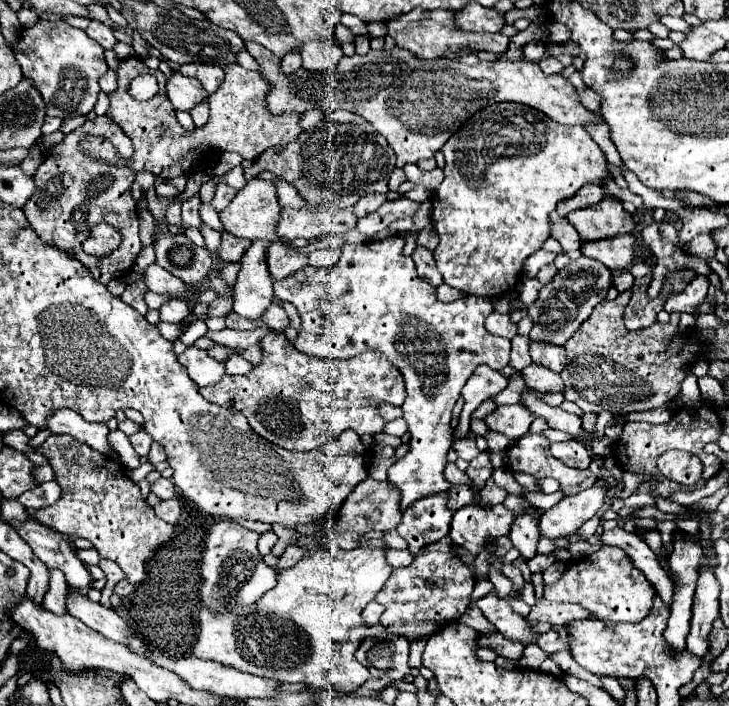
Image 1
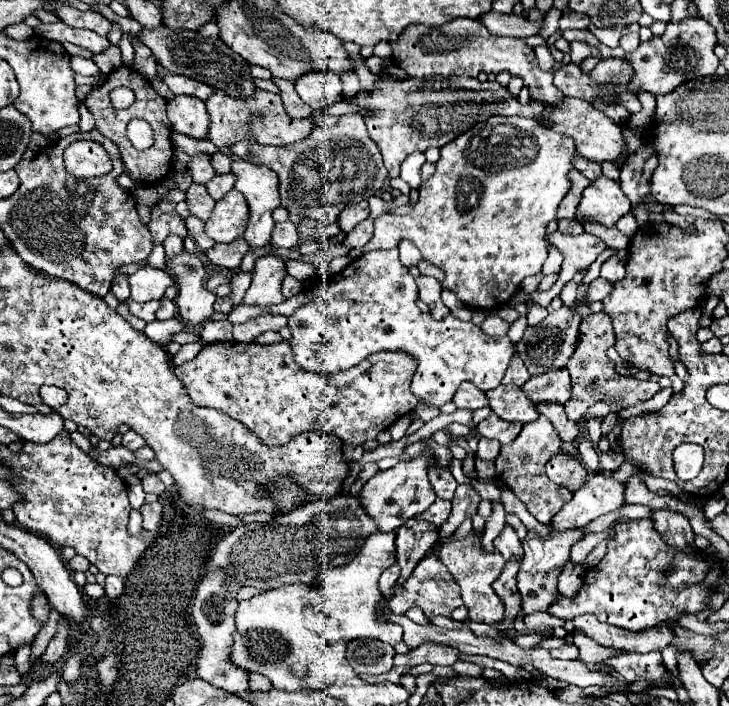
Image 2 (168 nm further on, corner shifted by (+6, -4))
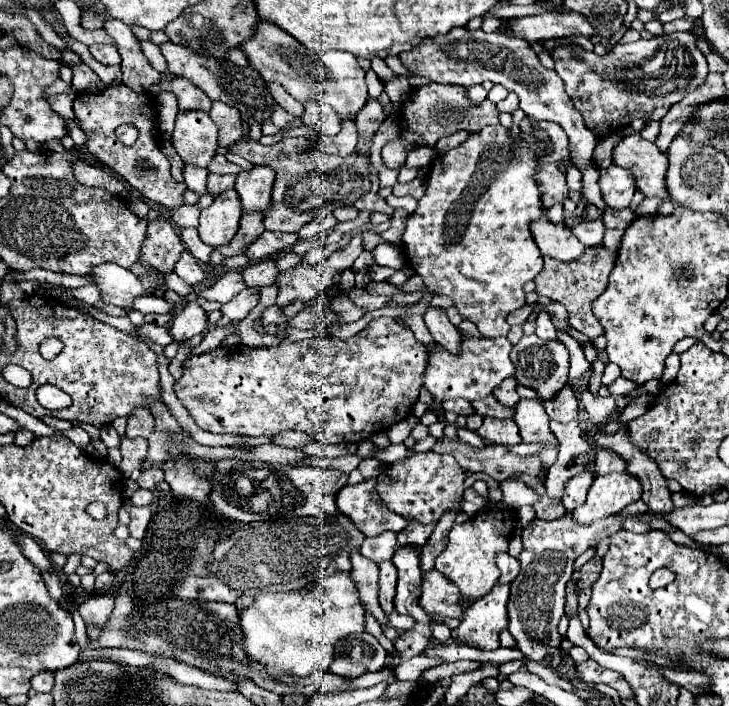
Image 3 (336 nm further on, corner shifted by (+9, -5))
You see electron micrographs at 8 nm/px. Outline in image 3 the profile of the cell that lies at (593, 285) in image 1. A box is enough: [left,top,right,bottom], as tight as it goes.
[511,336,569,400]

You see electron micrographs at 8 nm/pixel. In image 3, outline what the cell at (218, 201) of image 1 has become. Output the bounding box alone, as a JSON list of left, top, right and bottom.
[207,174,235,196]

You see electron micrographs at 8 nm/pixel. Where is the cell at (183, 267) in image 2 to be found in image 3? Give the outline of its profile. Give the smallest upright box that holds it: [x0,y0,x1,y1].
[169,302,207,344]

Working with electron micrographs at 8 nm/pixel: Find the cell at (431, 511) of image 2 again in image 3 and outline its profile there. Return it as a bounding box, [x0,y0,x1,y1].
[397,522,433,548]

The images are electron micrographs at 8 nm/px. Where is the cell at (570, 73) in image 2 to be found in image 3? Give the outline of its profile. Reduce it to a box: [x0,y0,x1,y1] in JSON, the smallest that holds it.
[547,32,707,136]

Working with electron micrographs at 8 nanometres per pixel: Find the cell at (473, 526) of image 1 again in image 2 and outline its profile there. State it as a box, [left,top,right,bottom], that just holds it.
[494,523,524,561]

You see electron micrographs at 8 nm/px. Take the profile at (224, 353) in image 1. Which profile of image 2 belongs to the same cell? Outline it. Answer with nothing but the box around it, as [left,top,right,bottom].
[174,341,418,447]

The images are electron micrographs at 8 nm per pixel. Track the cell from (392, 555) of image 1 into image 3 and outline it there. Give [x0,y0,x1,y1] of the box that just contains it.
[379,560,397,614]

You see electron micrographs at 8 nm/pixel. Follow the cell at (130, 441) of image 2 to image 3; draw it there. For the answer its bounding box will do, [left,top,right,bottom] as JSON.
[127,408,155,438]

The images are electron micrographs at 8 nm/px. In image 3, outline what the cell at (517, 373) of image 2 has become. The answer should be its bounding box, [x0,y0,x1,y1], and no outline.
[493,378,519,408]

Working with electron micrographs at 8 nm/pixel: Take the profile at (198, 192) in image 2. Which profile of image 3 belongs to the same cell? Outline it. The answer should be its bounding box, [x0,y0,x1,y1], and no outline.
[183,164,209,196]

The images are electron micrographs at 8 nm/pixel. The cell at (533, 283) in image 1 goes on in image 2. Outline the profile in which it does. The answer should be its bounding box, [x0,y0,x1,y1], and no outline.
[528,303,548,325]

